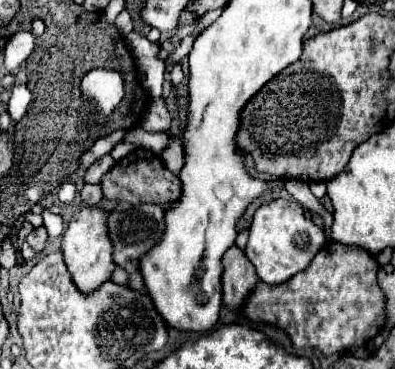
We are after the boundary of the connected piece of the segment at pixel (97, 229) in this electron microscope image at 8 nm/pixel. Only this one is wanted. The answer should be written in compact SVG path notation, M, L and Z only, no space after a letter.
M82 208L82 210L74 212L70 226L66 226L66 230L62 234L60 250L64 256L64 264L68 268L68 274L74 282L74 286L82 294L96 292L104 282L110 280L110 276L116 268L114 260L112 260L112 250L110 250L110 238L106 238L106 222L102 222L102 218L106 218L104 210Z

